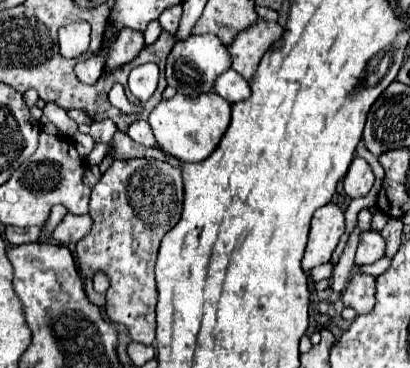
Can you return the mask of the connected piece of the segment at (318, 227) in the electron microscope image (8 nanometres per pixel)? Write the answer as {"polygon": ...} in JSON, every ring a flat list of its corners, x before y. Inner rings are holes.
{"polygon":[[326,204,314,212,308,246,302,258,302,270,308,272,330,260,340,236,344,234,344,212,336,204]]}

